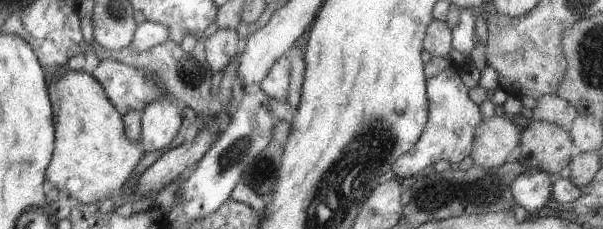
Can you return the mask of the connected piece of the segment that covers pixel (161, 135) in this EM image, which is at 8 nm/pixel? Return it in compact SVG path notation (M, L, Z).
M167 95L152 100L141 113L139 142L146 153L168 148L182 128L182 110L174 106Z

